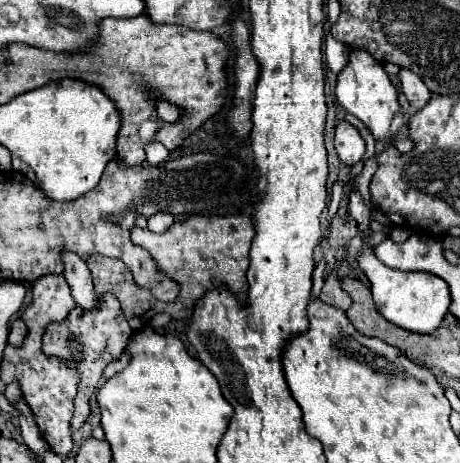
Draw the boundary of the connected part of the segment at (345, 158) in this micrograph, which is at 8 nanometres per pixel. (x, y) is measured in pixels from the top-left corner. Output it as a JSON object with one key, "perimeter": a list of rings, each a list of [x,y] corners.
{"perimeter":[[[346,120],[336,126],[334,146],[336,146],[336,154],[338,154],[340,162],[346,164],[346,166],[352,166],[352,164],[360,162],[360,160],[362,160],[362,154],[364,154],[364,150],[366,150],[362,136],[360,136],[358,130],[356,130],[350,122],[346,122]]]}

